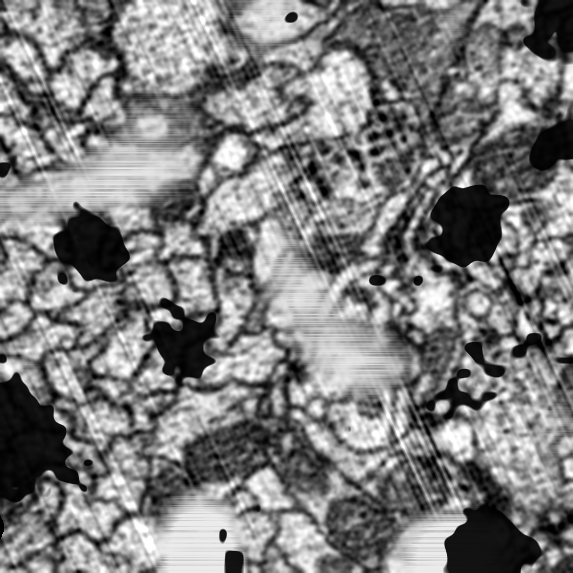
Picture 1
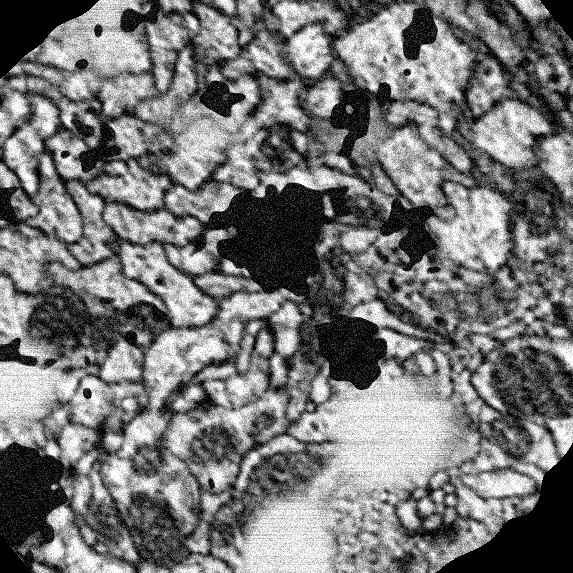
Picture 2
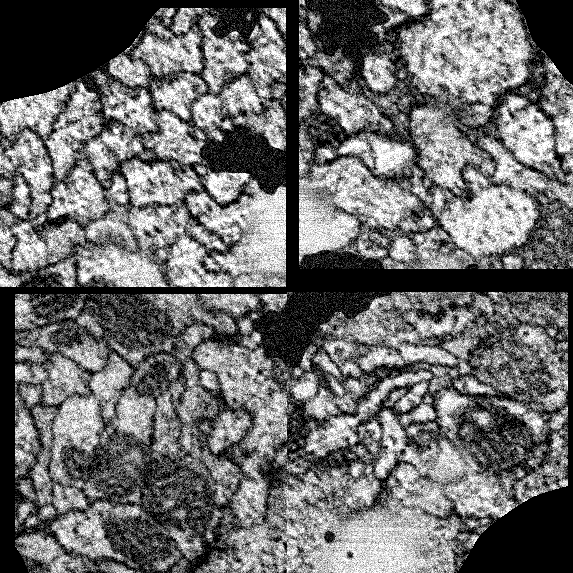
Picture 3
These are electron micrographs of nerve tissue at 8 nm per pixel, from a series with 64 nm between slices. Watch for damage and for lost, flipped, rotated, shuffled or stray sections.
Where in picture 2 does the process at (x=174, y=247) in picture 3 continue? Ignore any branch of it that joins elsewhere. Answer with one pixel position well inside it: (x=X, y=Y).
(x=188, y=305)

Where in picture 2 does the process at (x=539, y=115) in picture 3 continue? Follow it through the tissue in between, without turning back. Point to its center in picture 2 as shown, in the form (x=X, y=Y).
(x=504, y=132)

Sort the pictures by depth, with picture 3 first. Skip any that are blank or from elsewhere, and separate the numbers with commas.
3, 1, 2

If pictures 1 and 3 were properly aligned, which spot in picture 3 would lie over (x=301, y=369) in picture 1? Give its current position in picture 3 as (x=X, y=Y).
(x=234, y=346)

